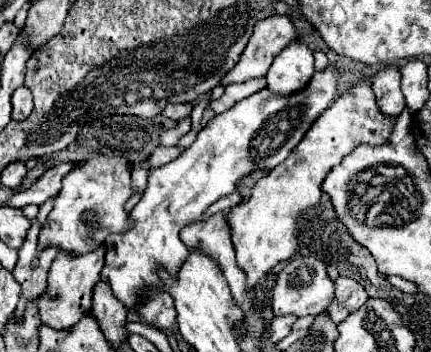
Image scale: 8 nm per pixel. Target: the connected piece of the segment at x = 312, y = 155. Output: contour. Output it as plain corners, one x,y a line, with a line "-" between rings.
368,80
358,82
350,92
336,98
336,102
324,114
318,116
318,120
310,126
310,130
306,132
302,142
292,150
292,154
282,164
272,168
268,176
260,178
254,184
252,198
246,204
238,204
236,208
232,208
228,212
226,222
230,226
230,234
232,234
232,242
234,242
234,250
236,250
236,264
246,274
248,288
254,288
258,284
258,280
264,274
268,274
278,262
294,256
294,252
298,248
296,220
298,220
300,212
306,212
320,200
320,194
322,194
320,186
322,186
328,170
332,170
336,164
340,164
342,156
352,152
352,148
356,148
356,144
384,144
384,142
388,142
394,122
396,120
388,120
388,118
380,116
380,110
376,108
376,100
372,96
370,82

